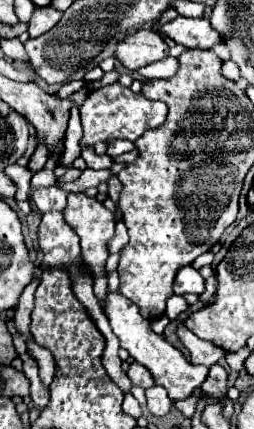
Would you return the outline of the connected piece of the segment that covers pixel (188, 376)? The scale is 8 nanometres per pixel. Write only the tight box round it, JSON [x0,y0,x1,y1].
[105,291,207,401]

